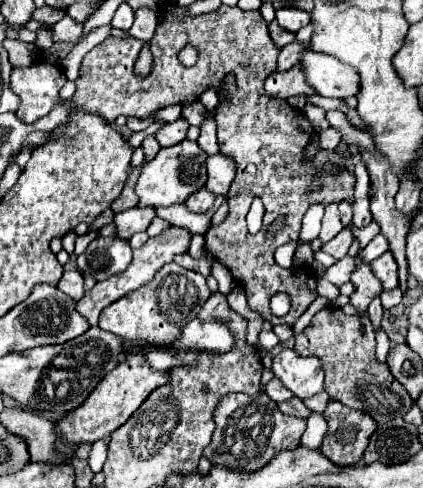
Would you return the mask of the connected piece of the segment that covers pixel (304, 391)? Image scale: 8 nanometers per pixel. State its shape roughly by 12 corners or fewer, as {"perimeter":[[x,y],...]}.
{"perimeter":[[282,350],[272,360],[300,400],[322,392],[322,362]]}

